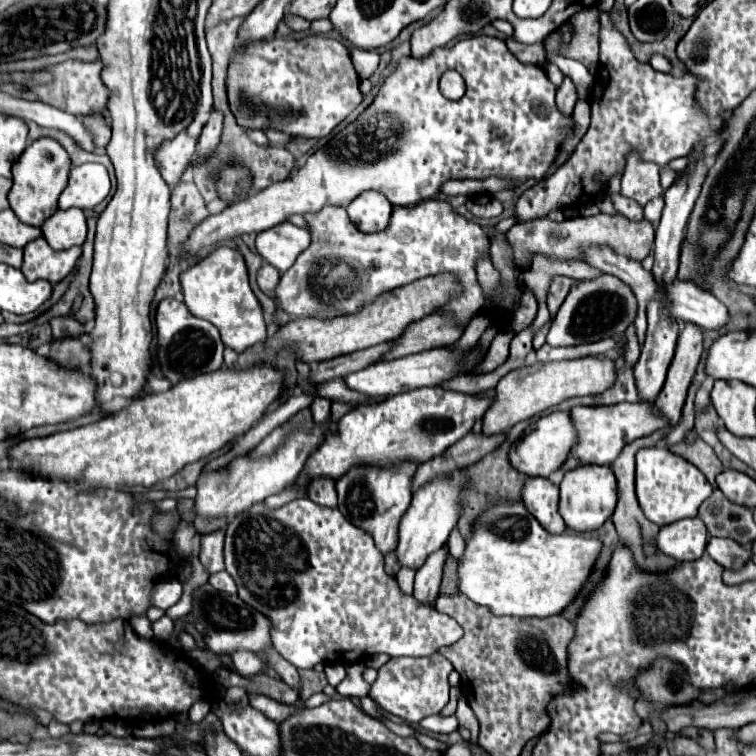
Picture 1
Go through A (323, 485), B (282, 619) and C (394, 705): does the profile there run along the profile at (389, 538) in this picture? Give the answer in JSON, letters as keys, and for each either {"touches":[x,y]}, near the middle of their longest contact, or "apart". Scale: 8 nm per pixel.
{"A":{"touches":[336,492]},"B":{"touches":[361,529]},"C":"apart"}

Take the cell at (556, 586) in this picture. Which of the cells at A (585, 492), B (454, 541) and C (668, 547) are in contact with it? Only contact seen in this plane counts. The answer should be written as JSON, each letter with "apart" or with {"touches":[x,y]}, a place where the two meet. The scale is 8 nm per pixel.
{"A":{"touches":[575,532]},"B":{"touches":[463,553]},"C":"apart"}

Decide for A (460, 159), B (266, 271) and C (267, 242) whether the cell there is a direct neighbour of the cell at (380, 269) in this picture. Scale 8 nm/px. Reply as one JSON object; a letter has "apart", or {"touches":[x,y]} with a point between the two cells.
{"A":{"touches":[324,207]},"B":{"touches":[275,286]},"C":{"touches":[296,257]}}

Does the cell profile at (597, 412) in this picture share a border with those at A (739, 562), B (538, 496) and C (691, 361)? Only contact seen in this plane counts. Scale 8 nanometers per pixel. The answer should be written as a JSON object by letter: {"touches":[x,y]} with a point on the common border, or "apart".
{"A":"apart","B":"apart","C":{"touches":[662,414]}}

